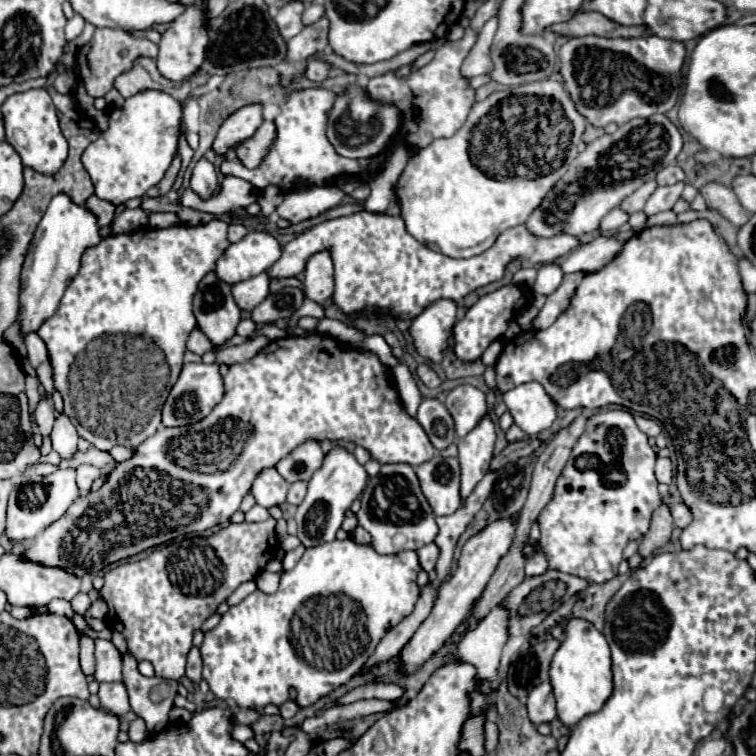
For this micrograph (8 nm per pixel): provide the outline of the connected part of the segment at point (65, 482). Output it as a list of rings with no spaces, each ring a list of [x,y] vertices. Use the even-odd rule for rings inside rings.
[[[56,470],[50,476],[24,476],[14,482],[10,498],[8,498],[8,524],[6,524],[6,536],[12,542],[34,538],[38,532],[42,532],[46,526],[62,518],[68,510],[68,506],[78,496],[76,486],[76,470]]]

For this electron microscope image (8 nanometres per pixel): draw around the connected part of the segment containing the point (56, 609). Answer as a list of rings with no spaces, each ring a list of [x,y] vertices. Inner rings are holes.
[[[52,600],[48,608],[50,608],[52,614],[60,614],[60,616],[66,616],[66,618],[74,618],[76,616],[76,612],[70,606],[70,602],[66,602],[66,600]]]

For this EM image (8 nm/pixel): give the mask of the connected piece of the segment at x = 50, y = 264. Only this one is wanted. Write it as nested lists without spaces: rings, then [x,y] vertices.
[[[58,194],[50,200],[48,210],[44,212],[36,234],[30,242],[24,268],[22,268],[22,290],[20,290],[20,332],[28,336],[30,332],[38,332],[38,328],[52,318],[60,298],[68,286],[68,282],[80,270],[80,258],[84,250],[98,246],[102,240],[98,216],[92,214],[84,204],[72,202],[66,194]]]

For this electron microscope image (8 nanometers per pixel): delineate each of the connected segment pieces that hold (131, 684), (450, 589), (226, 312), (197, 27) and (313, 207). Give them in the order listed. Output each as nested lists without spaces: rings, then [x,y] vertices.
[[[130,652],[122,655],[122,682],[130,696],[130,706],[138,718],[146,722],[150,734],[160,734],[168,728],[168,714],[172,710],[172,700],[178,694],[178,680],[166,678],[146,678],[136,668],[136,658]]]
[[[508,518],[508,520],[496,520],[492,524],[488,524],[482,532],[478,532],[476,536],[472,536],[464,548],[462,548],[462,556],[458,560],[458,568],[456,572],[440,586],[438,590],[438,600],[430,612],[430,616],[420,624],[420,628],[416,630],[416,634],[410,638],[410,642],[402,648],[402,662],[404,668],[408,672],[416,670],[422,666],[422,662],[426,662],[450,636],[452,632],[458,628],[458,624],[464,620],[466,612],[470,610],[472,602],[482,594],[484,586],[488,584],[488,578],[494,574],[500,558],[508,552],[512,540],[514,540],[514,530],[516,530],[516,518]]]
[[[214,272],[206,274],[194,296],[194,316],[198,328],[212,342],[212,350],[236,334],[240,308],[232,300],[230,286],[220,282]]]
[[[192,4],[162,34],[162,40],[158,44],[160,54],[156,58],[156,64],[158,64],[158,70],[164,78],[178,82],[178,80],[184,80],[184,78],[192,76],[200,68],[200,64],[204,60],[204,54],[206,54],[206,46],[208,46],[208,28],[206,28],[206,24],[208,24],[208,18],[206,18],[204,10],[198,4]]]
[[[304,186],[288,192],[276,208],[276,214],[290,224],[298,224],[338,206],[342,198],[344,192],[334,186]]]

